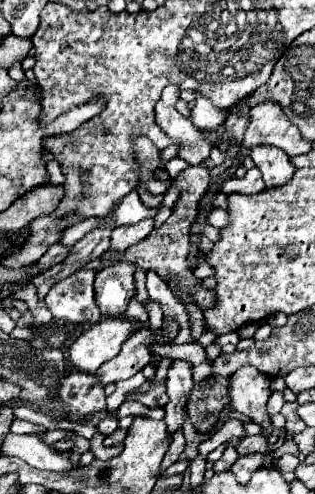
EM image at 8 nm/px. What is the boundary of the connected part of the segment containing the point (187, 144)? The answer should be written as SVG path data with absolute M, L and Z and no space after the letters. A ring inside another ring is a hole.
M168 84L162 92L162 98L156 106L156 122L160 128L180 142L178 156L184 158L190 166L204 164L210 158L210 142L200 136L200 130L190 122L190 118L184 118L176 110L176 100L180 98L178 84Z

